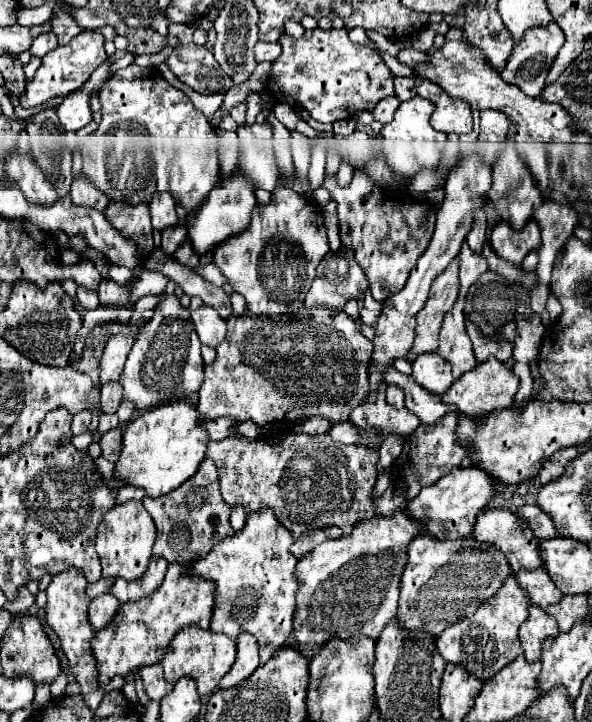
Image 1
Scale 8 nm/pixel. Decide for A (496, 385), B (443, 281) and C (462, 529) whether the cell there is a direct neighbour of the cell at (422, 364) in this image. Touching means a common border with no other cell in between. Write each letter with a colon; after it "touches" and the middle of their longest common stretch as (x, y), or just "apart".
A: touches (448, 388)
B: touches (422, 353)
C: apart

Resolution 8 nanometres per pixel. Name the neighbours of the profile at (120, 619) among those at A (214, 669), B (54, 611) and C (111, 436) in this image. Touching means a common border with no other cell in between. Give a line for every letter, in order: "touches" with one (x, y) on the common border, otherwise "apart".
A: touches (180, 631)
B: touches (95, 660)
C: apart

